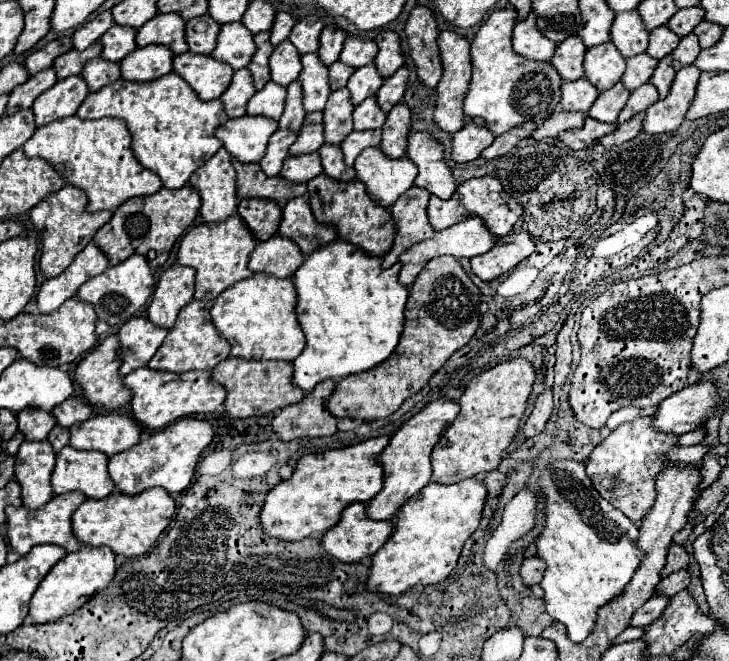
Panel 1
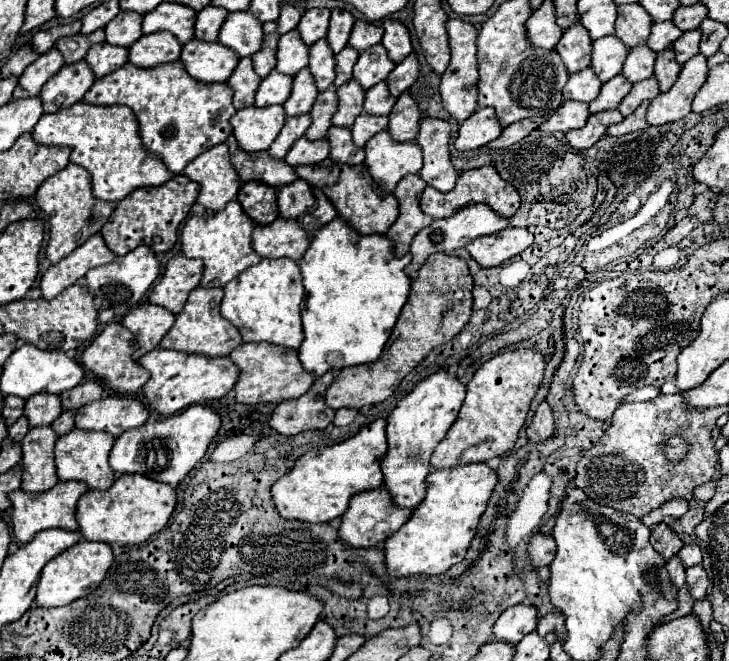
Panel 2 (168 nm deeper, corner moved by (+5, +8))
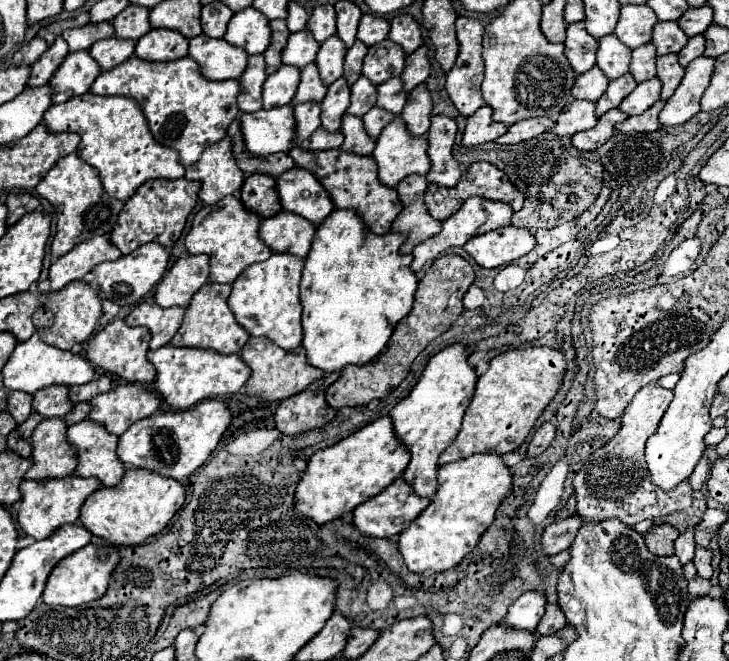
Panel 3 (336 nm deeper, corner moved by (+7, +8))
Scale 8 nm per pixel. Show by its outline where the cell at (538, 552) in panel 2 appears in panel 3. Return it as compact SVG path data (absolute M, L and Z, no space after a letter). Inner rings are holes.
M570 516L562 522L552 522L550 526L546 526L542 540L540 540L544 554L554 556L554 554L566 550L570 546L570 540L574 540L580 524L582 524L582 520L578 516Z

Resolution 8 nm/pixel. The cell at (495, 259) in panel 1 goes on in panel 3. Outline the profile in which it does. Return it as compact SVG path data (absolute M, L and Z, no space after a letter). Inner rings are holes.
M506 226L506 228L498 228L492 232L480 234L476 238L470 238L464 250L482 268L496 268L528 254L534 248L534 244L536 240L528 230Z

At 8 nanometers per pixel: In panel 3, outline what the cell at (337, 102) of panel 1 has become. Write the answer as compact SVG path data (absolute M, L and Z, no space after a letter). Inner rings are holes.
M360 76L352 86L350 86L350 106L346 108L346 114L362 118L376 100L376 86L366 80L366 76Z

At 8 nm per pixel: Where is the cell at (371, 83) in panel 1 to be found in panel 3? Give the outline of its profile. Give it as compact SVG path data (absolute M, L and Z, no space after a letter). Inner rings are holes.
M382 40L376 46L368 48L368 54L364 58L364 66L362 66L362 74L372 82L372 84L382 84L392 76L398 76L404 68L404 60L406 54L402 52L402 48L398 48L398 44L390 44L390 40Z

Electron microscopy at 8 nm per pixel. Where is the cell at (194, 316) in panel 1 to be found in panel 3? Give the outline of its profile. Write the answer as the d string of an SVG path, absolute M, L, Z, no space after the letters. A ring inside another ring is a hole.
M204 284L194 296L190 306L186 308L182 326L178 328L176 336L170 340L174 346L190 346L190 348L206 348L220 354L236 354L248 342L250 334L234 320L226 300L230 294L230 284Z

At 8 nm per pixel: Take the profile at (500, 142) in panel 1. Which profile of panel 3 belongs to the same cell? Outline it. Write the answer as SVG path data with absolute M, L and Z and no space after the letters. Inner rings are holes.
M526 118L526 120L520 120L520 122L508 126L508 132L502 134L496 142L498 144L516 144L522 140L530 140L530 138L546 132L552 126L554 126L554 122L550 118Z

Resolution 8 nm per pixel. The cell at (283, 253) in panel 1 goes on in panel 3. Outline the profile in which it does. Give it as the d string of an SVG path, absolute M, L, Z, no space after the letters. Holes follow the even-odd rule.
M278 212L276 216L264 218L258 228L260 240L272 248L272 252L288 252L304 258L310 250L316 226L306 218L290 212Z

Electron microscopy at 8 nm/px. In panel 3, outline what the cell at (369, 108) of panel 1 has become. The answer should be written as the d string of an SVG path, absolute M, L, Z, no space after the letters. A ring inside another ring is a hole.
M390 78L382 84L378 84L378 96L376 96L376 106L400 114L402 106L406 104L406 92L402 92L402 82L398 78Z

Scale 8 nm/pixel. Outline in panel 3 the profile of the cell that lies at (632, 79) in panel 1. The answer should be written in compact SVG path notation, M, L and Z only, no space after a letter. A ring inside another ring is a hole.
M644 44L632 50L632 62L630 62L630 74L636 82L644 82L656 76L656 48L654 44Z

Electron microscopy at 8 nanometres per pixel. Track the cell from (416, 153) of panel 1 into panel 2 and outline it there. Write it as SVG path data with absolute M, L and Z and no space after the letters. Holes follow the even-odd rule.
M424 118L420 122L420 132L418 132L418 138L416 138L416 142L424 150L424 168L420 170L420 176L422 176L422 180L428 186L434 186L440 192L450 192L456 186L456 180L458 180L458 172L452 166L450 152L448 152L450 136L452 136L452 126L446 120L440 120L440 118Z

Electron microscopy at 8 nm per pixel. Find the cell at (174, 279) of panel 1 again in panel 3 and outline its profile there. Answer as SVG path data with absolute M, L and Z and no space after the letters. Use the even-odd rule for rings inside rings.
M182 256L166 272L166 276L156 286L154 300L160 306L182 306L190 304L196 290L208 280L208 256Z

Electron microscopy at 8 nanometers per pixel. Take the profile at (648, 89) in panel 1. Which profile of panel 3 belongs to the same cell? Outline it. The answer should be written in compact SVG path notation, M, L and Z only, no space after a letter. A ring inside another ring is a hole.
M658 78L654 80L648 80L648 82L640 82L634 92L622 100L622 104L618 106L622 112L626 112L628 116L630 114L642 114L644 110L648 110L656 100L660 100L660 90L662 90L662 84Z

